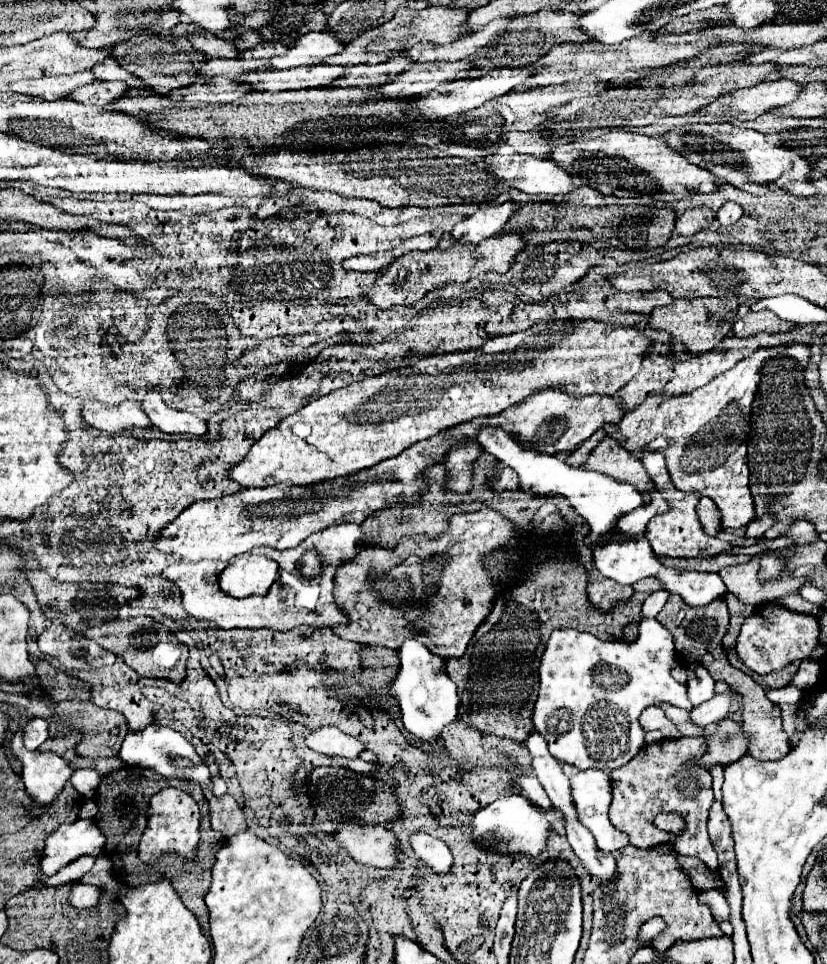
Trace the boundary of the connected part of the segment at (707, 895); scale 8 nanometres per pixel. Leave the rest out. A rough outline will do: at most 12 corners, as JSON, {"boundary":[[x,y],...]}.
{"boundary":[[718,889],[700,891],[698,899],[708,903],[716,921],[728,921],[728,903]]}

